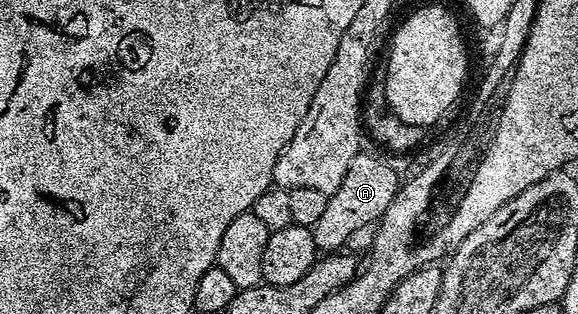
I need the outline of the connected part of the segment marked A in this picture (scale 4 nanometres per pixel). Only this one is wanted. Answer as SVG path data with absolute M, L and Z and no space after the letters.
M368 150L357 152L347 174L343 174L343 182L339 182L339 190L329 193L329 201L319 222L312 226L318 253L328 254L344 249L347 238L351 238L351 234L357 228L377 224L387 206L391 206L391 202L397 197L399 173L388 159L384 160L386 159L384 155L373 152Z

